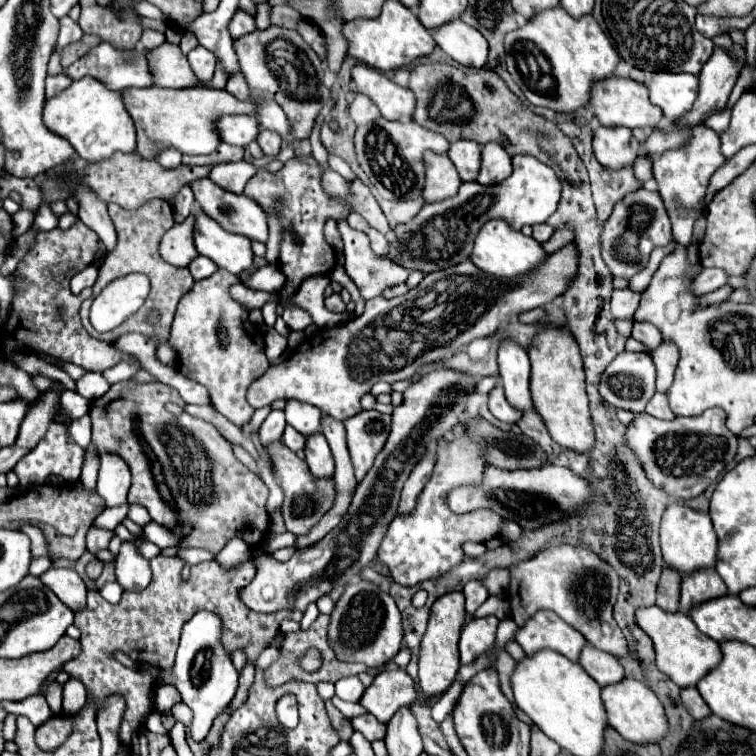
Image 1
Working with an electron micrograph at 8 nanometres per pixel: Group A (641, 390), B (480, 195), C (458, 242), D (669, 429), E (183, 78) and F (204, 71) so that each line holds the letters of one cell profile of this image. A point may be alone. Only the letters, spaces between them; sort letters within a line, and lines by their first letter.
A
B C
D
E
F

